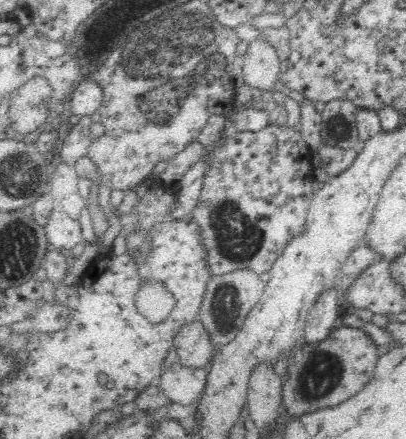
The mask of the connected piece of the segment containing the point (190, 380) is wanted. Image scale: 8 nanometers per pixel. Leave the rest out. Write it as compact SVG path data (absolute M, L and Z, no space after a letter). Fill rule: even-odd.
M173 371L163 374L158 380L162 391L173 403L179 403L187 408L193 407L203 393L206 383L206 374L184 373Z

